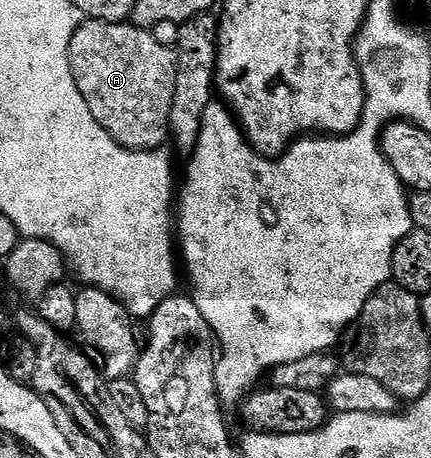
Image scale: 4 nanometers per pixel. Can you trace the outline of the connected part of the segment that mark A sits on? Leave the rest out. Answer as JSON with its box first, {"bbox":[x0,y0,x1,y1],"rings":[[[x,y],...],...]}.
{"bbox":[70,19,177,151],"rings":[[[86,19],[72,37],[70,46],[72,77],[92,109],[92,117],[116,140],[130,151],[152,151],[167,142],[170,133],[172,96],[176,93],[177,53],[175,48],[160,45],[150,29],[135,27],[133,22],[109,23],[103,19]]]}

